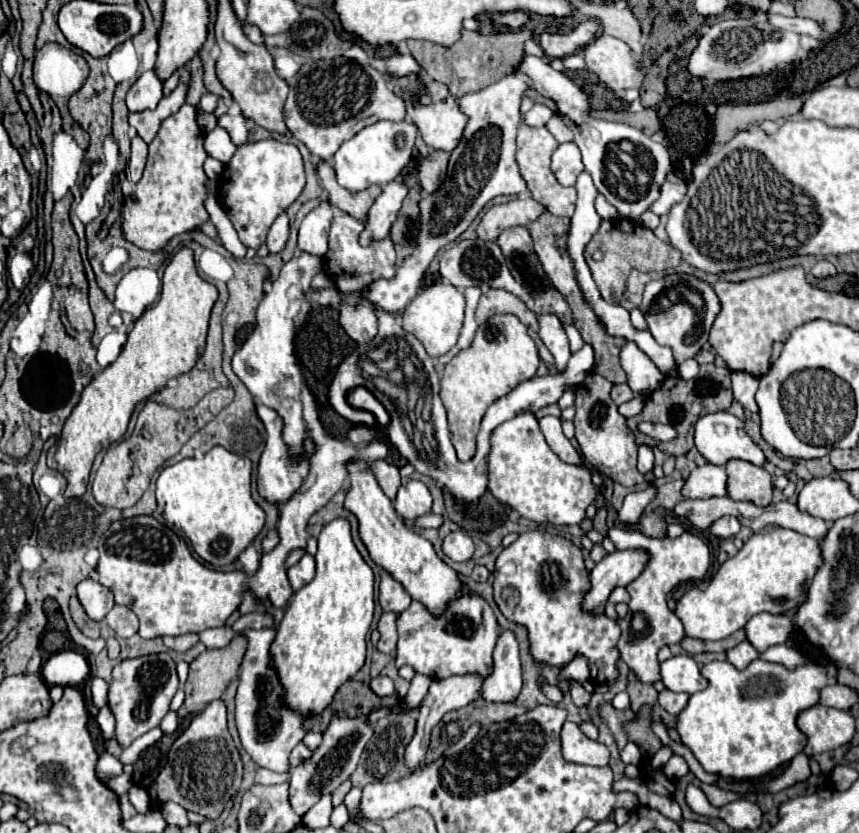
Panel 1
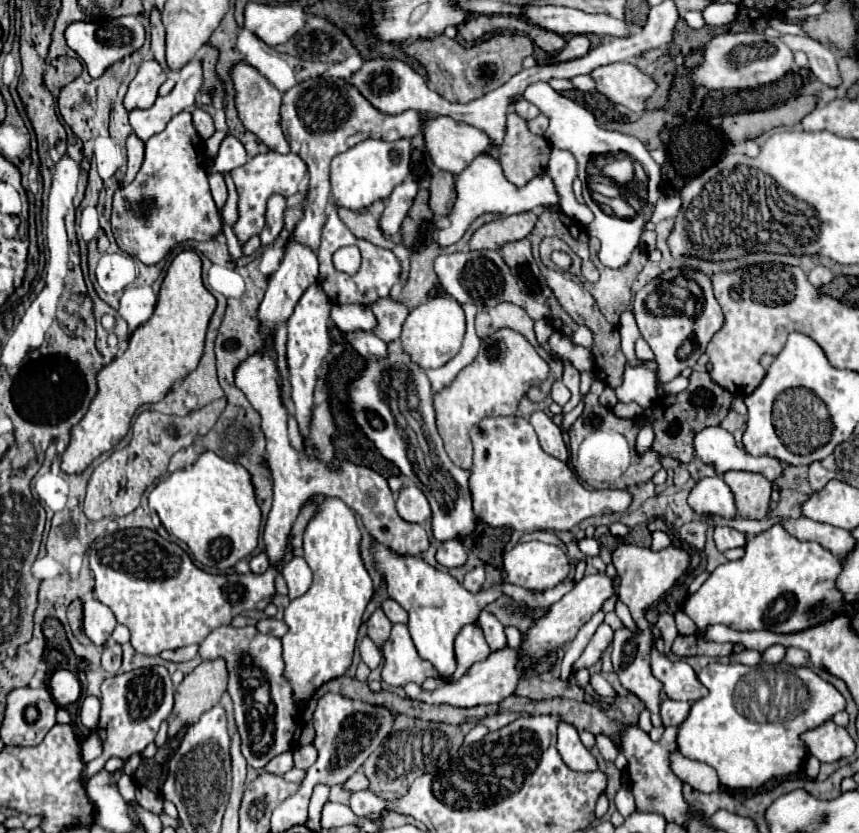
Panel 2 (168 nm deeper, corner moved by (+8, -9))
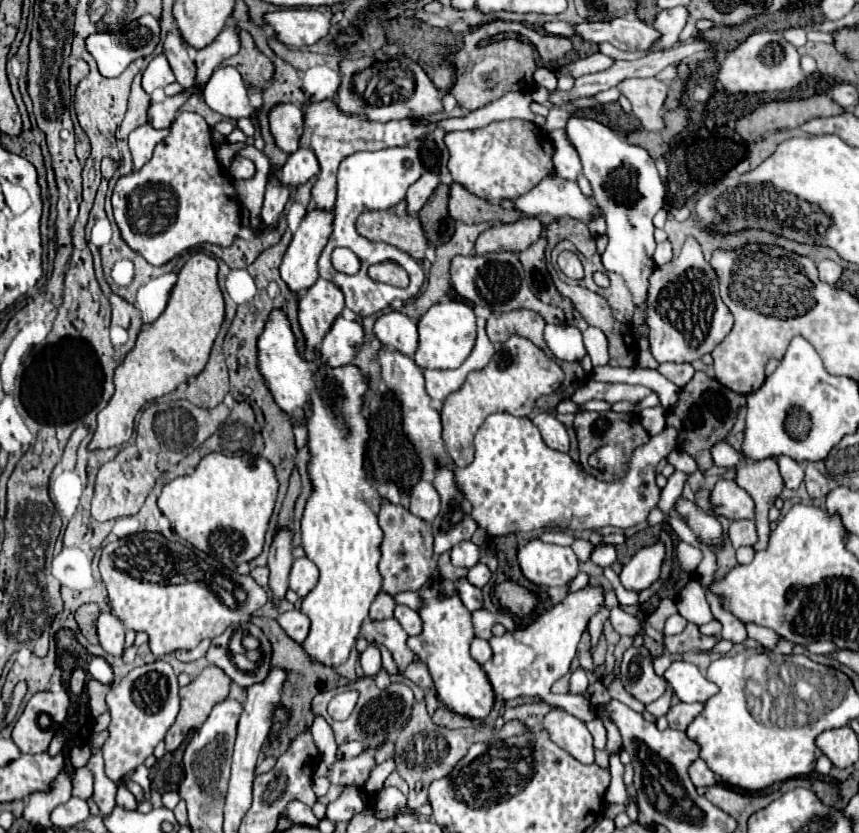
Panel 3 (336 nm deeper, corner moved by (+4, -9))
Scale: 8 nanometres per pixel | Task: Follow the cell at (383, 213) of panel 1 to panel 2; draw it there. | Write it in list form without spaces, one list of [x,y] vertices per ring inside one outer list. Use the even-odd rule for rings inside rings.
[[[408,178],[400,186],[396,186],[390,198],[386,200],[386,210],[382,214],[380,228],[388,238],[394,238],[400,232],[400,224],[406,218],[416,194],[418,194],[418,182],[414,178]]]

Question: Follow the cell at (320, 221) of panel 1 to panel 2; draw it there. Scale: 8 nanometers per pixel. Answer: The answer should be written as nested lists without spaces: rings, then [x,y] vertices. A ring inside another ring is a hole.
[[[312,78],[296,84],[288,92],[284,92],[282,108],[286,110],[288,122],[288,142],[290,150],[296,152],[306,164],[310,172],[310,184],[306,194],[304,216],[296,224],[294,238],[300,244],[318,250],[322,226],[326,222],[326,204],[330,200],[330,160],[346,152],[348,148],[356,146],[366,138],[380,138],[380,140],[400,140],[416,136],[426,120],[426,114],[416,110],[406,110],[396,116],[386,116],[378,112],[352,84],[346,80],[326,80],[326,78]]]

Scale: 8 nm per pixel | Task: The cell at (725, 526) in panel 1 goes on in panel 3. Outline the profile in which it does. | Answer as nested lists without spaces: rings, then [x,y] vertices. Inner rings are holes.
[[[736,520],[736,522],[732,522],[730,530],[728,530],[728,538],[730,538],[734,548],[754,546],[756,540],[758,540],[754,522],[752,520]]]

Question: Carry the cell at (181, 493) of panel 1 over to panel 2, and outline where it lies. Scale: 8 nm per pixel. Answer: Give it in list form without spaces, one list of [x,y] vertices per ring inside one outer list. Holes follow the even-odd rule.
[[[204,452],[192,466],[184,470],[176,470],[166,480],[158,482],[156,488],[148,496],[148,504],[160,516],[162,526],[168,532],[172,532],[178,540],[186,542],[194,558],[202,562],[204,566],[218,568],[224,572],[232,568],[238,560],[252,554],[258,546],[258,530],[262,522],[262,512],[256,502],[256,490],[252,484],[252,476],[242,464],[228,462],[216,456],[214,452]]]

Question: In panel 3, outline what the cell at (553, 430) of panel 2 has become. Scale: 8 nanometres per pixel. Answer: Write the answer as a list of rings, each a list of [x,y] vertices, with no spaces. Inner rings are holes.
[[[540,412],[532,422],[538,426],[546,446],[550,446],[550,448],[554,448],[558,452],[568,452],[570,440],[568,440],[566,428],[564,428],[564,424],[554,414]]]

